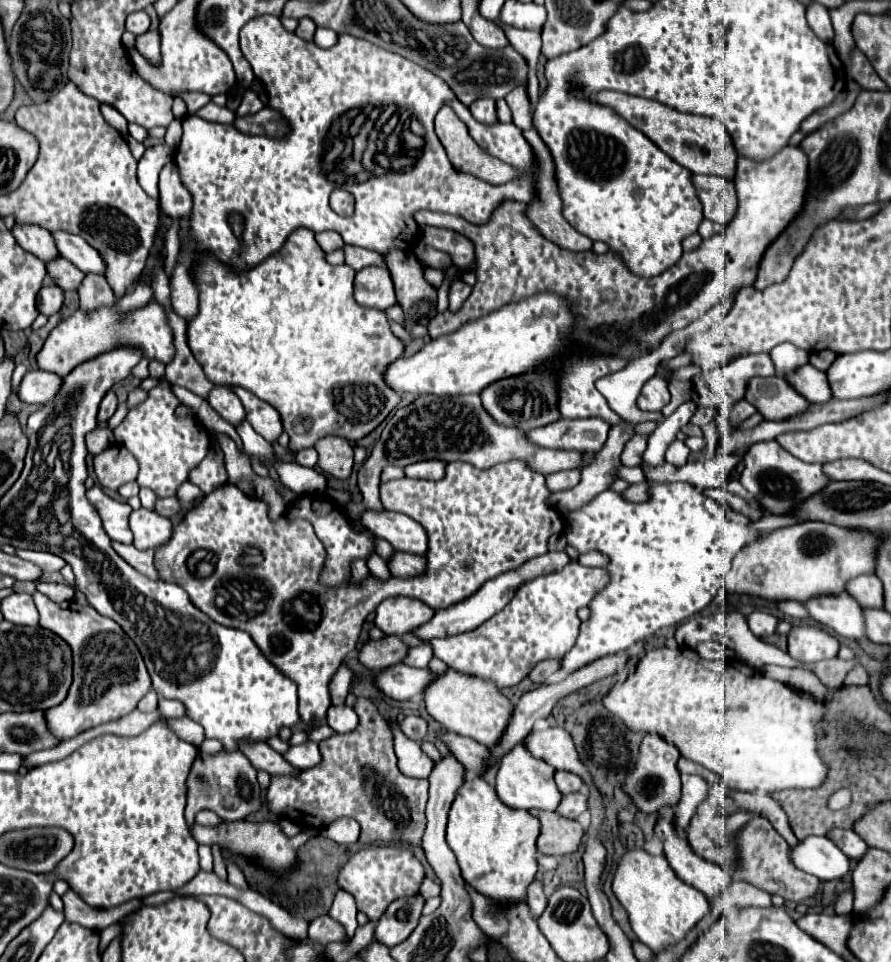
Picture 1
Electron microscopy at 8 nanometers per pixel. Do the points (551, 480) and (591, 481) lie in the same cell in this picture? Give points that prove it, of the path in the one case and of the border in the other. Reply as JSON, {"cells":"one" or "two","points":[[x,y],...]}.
{"cells":"two","points":[[552,493],[559,493],[559,491],[569,491],[573,489],[573,487],[575,487],[575,485],[578,485],[579,481],[581,481],[581,470]]}

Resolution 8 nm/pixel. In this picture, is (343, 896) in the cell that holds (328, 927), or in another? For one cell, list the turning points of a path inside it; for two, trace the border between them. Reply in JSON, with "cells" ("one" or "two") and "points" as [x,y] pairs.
{"cells":"two","points":[[329,912],[331,917],[334,917],[343,925],[347,935],[351,938]]}

